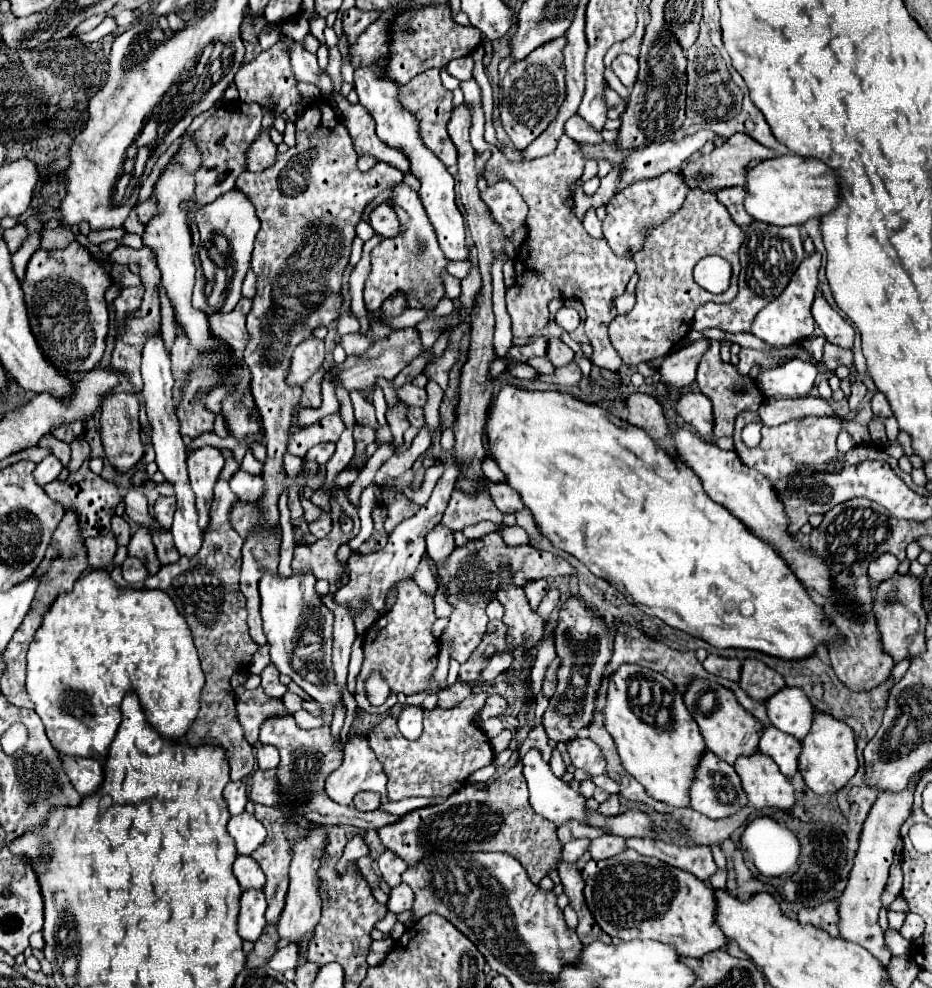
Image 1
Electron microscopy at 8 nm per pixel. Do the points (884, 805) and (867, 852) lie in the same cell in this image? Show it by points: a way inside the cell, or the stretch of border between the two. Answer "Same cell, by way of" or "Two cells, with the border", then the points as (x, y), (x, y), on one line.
Same cell, by way of (870, 838)

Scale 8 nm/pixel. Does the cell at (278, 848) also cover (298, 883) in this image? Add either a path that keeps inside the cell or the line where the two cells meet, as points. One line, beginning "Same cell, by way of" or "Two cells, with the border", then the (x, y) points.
Two cells, with the border (276, 925), (285, 905), (285, 896), (289, 885), (288, 871), (292, 857), (291, 846)

